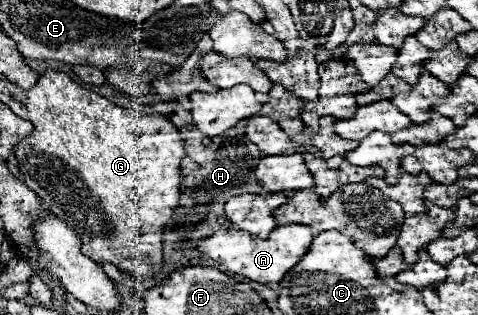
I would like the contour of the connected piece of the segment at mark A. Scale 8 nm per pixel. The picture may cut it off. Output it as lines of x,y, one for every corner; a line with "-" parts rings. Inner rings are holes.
301,224
279,226
273,230
273,234
267,240
259,240
249,232
241,232
241,230
223,230
219,234
213,234
211,238
199,240
197,248
199,252
217,260
219,264
225,264
231,274
249,278
259,284
271,284
271,282
281,282
283,276
307,254
313,236
315,236
313,230

